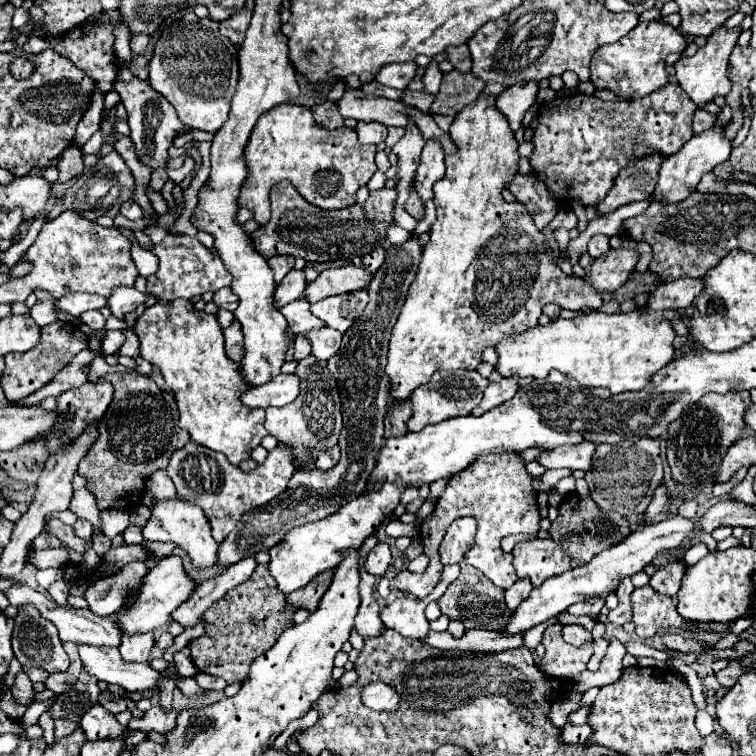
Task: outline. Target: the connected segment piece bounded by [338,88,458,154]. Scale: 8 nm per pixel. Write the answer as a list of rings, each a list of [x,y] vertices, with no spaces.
[[[348,88],[348,90],[344,90],[344,96],[338,100],[338,110],[340,110],[340,114],[344,118],[354,118],[358,122],[380,122],[384,126],[402,126],[402,128],[406,128],[408,124],[414,124],[420,130],[420,134],[424,136],[424,140],[440,140],[440,146],[442,146],[442,150],[446,154],[456,154],[458,152],[452,138],[436,126],[430,112],[422,112],[422,110],[418,110],[414,106],[406,106],[406,104],[402,104],[398,100],[368,96],[364,92],[360,92],[358,88]]]

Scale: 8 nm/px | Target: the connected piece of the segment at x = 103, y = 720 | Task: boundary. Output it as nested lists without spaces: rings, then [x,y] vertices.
[[[100,704],[92,706],[80,720],[82,730],[86,732],[88,740],[106,740],[106,738],[118,738],[126,732],[126,726],[122,726],[110,712],[106,712]]]

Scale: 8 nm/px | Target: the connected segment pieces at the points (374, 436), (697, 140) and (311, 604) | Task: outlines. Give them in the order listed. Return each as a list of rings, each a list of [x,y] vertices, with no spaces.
[[[412,234],[410,240],[406,240],[400,246],[386,248],[386,260],[374,274],[372,284],[368,286],[370,302],[364,314],[358,318],[356,324],[352,324],[352,328],[348,328],[348,332],[342,338],[340,350],[328,360],[328,368],[340,388],[342,414],[344,414],[344,428],[340,432],[340,442],[338,442],[342,448],[340,462],[328,472],[320,472],[320,470],[296,472],[288,488],[280,496],[276,496],[274,500],[270,500],[260,508],[254,508],[252,512],[246,512],[238,520],[234,530],[226,536],[226,540],[220,544],[218,560],[224,568],[248,556],[256,556],[262,550],[270,550],[274,544],[278,544],[284,538],[284,534],[290,528],[298,524],[298,518],[304,520],[308,510],[314,508],[322,510],[324,506],[324,518],[326,518],[328,514],[334,514],[346,502],[354,500],[358,494],[364,492],[366,480],[376,464],[376,456],[384,442],[384,416],[386,416],[386,406],[390,402],[390,376],[384,372],[388,340],[396,324],[396,318],[400,314],[400,308],[404,304],[408,286],[412,284],[414,274],[418,270],[420,258],[422,258],[422,246],[416,234]]]
[[[708,128],[702,134],[692,136],[676,154],[664,158],[660,172],[658,172],[658,184],[656,184],[656,190],[650,196],[650,200],[660,202],[660,204],[674,204],[674,202],[686,200],[692,194],[692,190],[696,190],[696,186],[704,174],[712,172],[718,164],[728,160],[730,152],[732,152],[730,144],[732,144],[730,140],[722,138],[722,128]]]
[[[334,570],[322,572],[320,576],[316,576],[316,580],[312,580],[312,584],[306,584],[304,588],[290,592],[288,602],[296,604],[298,608],[306,608],[306,610],[314,612],[320,606],[320,600],[324,596],[324,592],[328,590],[328,584],[332,582],[332,574],[334,574]]]

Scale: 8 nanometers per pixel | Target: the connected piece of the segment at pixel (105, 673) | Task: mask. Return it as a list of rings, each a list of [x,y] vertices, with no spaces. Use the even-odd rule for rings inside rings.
[[[78,644],[78,654],[82,660],[82,668],[88,674],[108,684],[118,684],[128,692],[154,688],[158,678],[162,676],[160,672],[152,670],[148,662],[124,662],[118,648],[96,648],[88,644]]]

